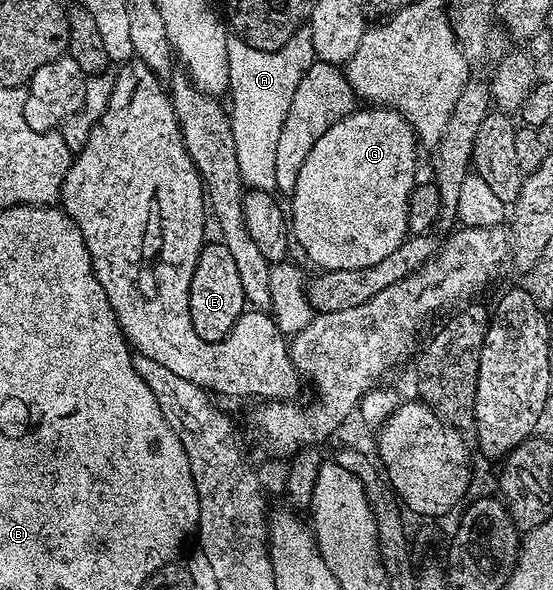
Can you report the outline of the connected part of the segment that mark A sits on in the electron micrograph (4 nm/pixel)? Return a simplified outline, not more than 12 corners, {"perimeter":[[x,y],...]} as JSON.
{"perimeter":[[311,27],[226,42],[238,170],[272,192],[282,122],[317,63]]}

